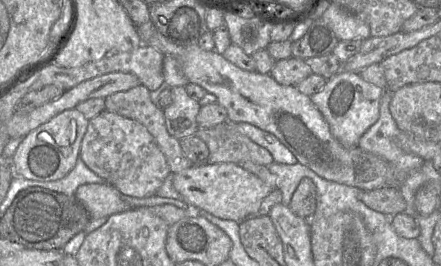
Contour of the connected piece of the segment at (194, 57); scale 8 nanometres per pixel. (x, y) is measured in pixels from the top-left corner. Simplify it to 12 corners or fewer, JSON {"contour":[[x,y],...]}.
{"contour":[[183,47],[185,77],[227,120],[273,134],[300,164],[362,191],[392,167],[345,148],[310,97],[215,50]]}

